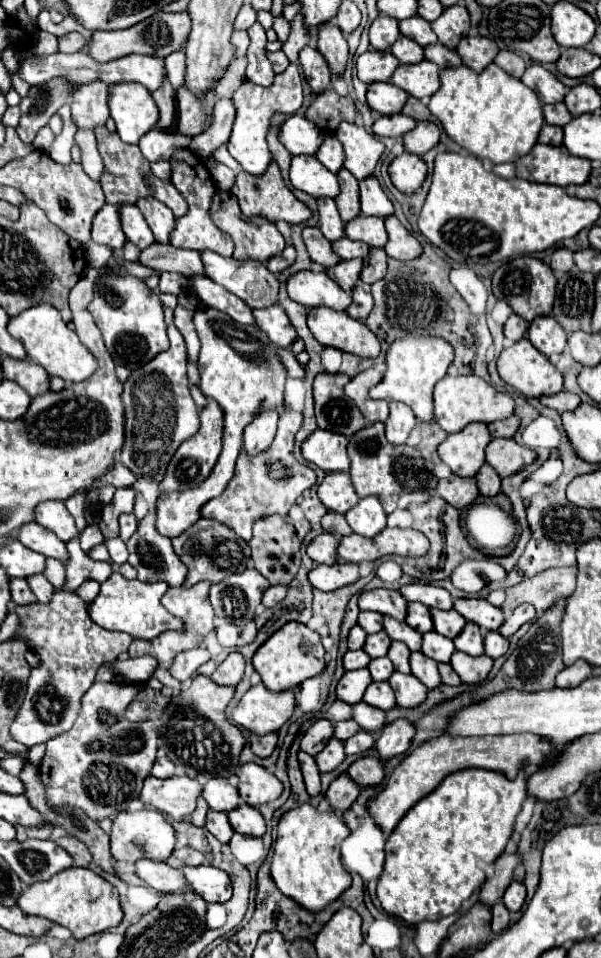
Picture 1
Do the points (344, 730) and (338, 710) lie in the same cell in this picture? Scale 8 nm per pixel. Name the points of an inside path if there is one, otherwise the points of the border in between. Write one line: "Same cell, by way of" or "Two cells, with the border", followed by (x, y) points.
Two cells, with the border (335, 723), (338, 723), (339, 721), (353, 719)

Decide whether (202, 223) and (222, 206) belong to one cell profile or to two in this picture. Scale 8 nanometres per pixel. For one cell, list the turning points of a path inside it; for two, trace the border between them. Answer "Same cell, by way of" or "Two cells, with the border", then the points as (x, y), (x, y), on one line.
Two cells, with the border (217, 190), (216, 194), (214, 194), (209, 213), (214, 224), (234, 241), (233, 257)

